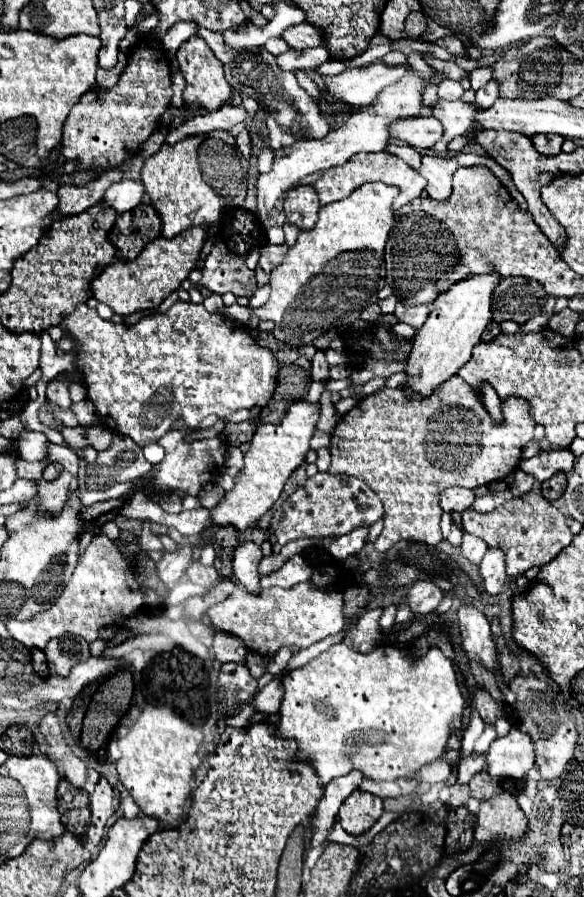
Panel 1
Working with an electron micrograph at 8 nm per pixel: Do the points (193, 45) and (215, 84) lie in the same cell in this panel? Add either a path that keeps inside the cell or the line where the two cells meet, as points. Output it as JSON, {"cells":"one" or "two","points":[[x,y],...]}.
{"cells":"one","points":[[204,55]]}

